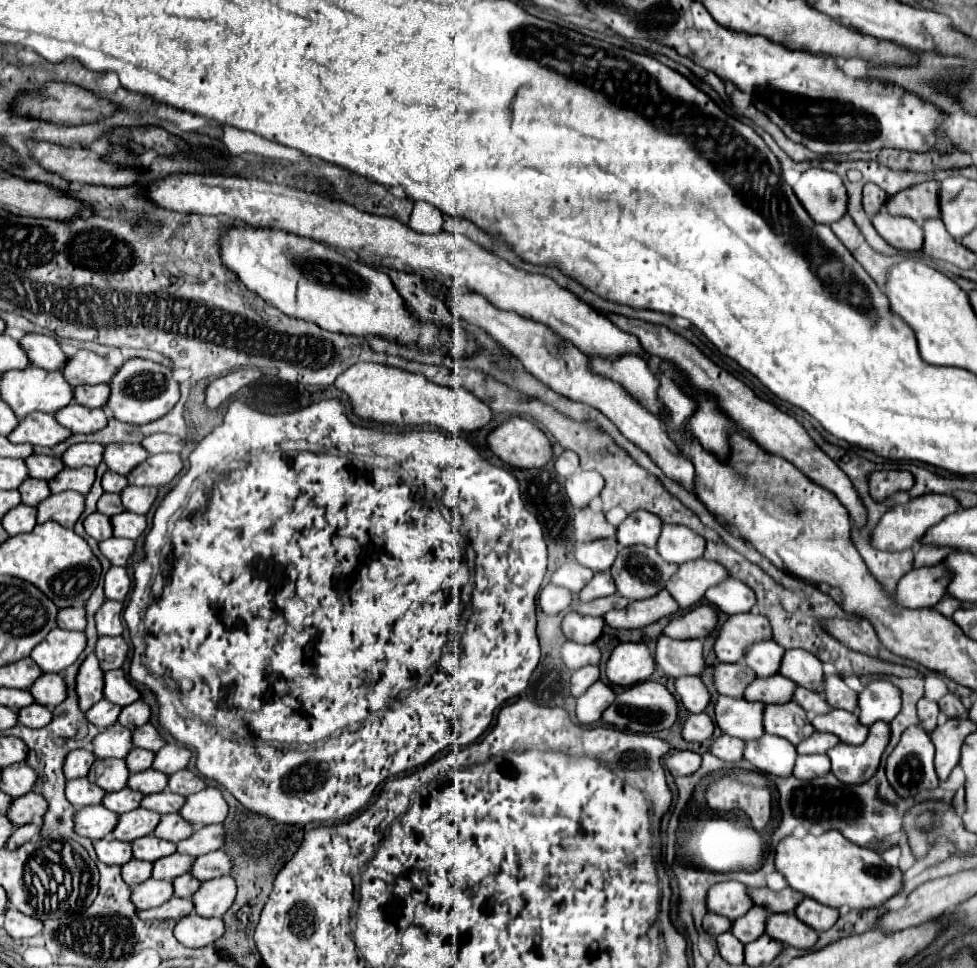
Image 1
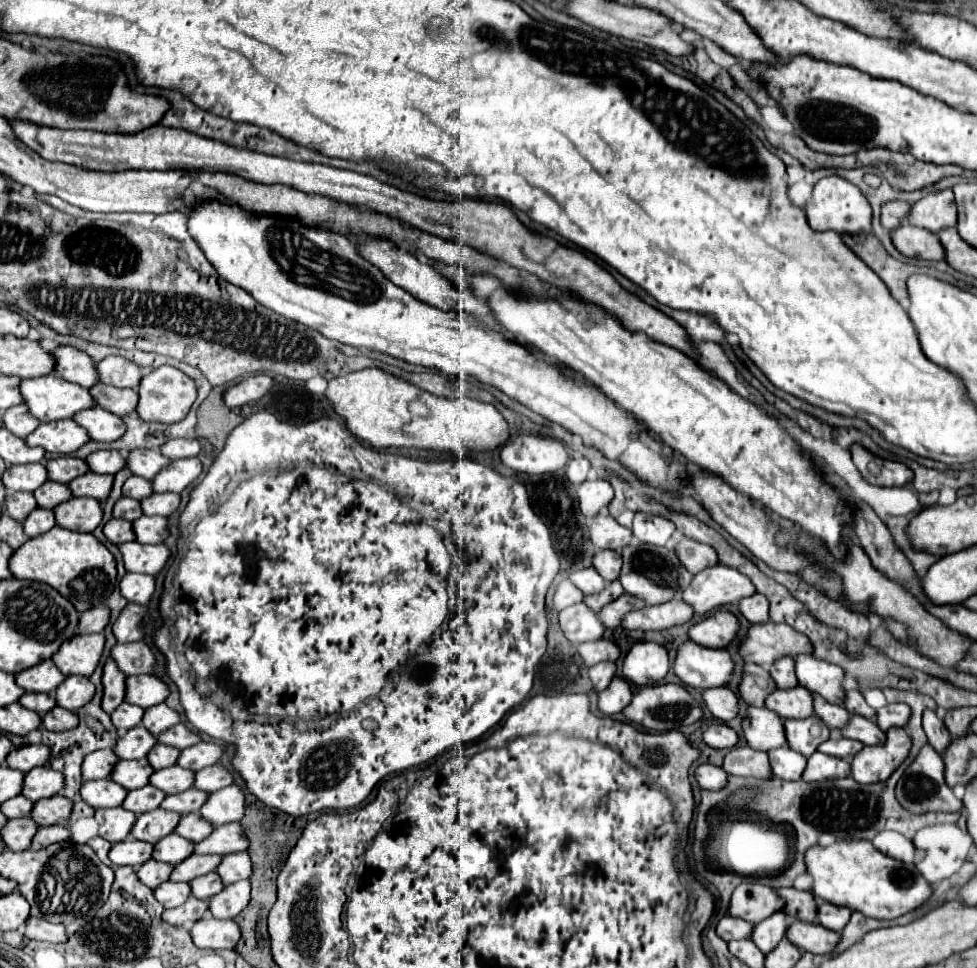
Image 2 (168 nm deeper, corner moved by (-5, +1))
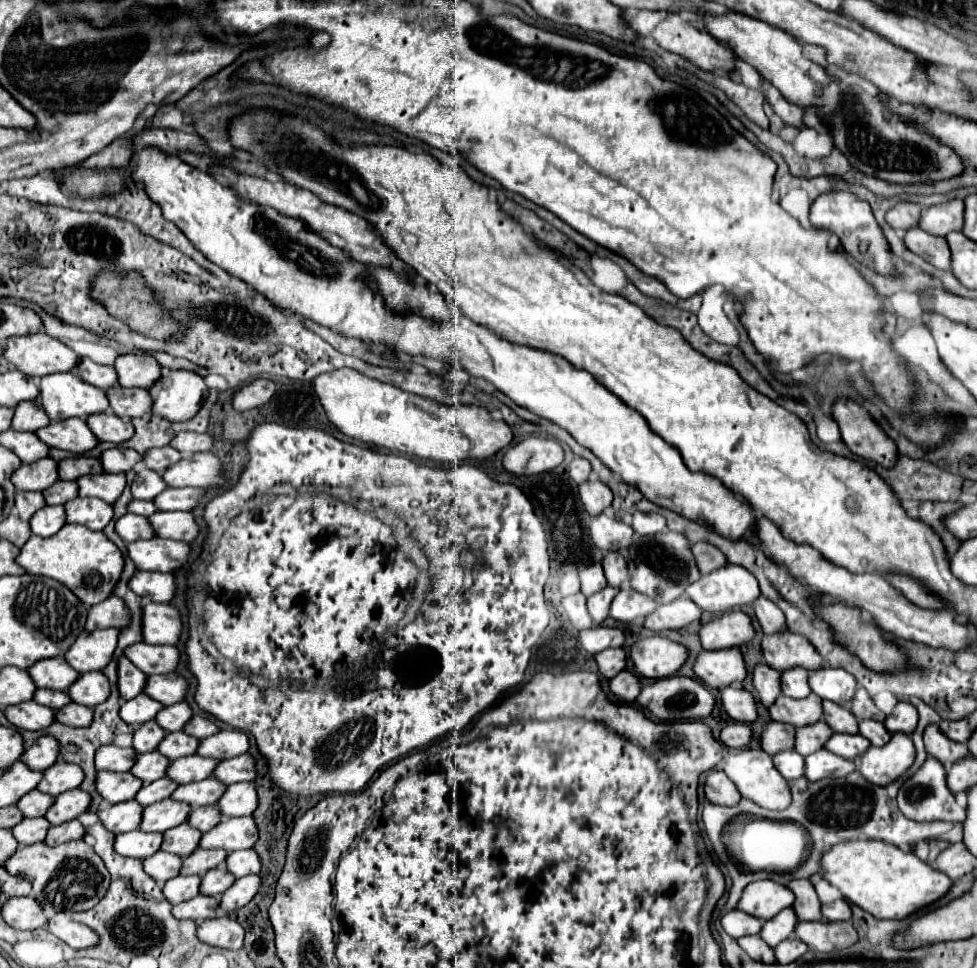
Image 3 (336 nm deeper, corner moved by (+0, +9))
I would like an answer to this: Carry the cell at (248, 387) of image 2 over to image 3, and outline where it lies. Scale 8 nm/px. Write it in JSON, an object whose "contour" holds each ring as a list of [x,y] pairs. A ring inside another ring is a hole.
{"contour":[[[254,379],[250,381],[248,385],[240,387],[234,391],[234,397],[232,397],[232,405],[236,411],[246,411],[246,409],[252,409],[252,407],[260,407],[264,405],[272,395],[274,395],[276,387],[270,379]]]}

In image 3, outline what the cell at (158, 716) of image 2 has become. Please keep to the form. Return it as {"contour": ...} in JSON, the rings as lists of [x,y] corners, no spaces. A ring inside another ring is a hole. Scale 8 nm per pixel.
{"contour":[[[180,701],[180,703],[174,703],[174,705],[168,705],[164,707],[162,711],[156,713],[156,723],[164,729],[164,731],[182,731],[182,727],[188,723],[188,719],[192,717],[192,711],[188,707],[188,703]]]}

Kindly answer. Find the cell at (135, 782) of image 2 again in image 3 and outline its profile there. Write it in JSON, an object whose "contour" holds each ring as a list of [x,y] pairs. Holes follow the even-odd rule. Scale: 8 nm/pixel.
{"contour":[[[148,751],[148,753],[138,755],[130,773],[136,775],[138,779],[142,779],[144,783],[150,783],[150,781],[156,781],[156,779],[164,777],[164,771],[166,771],[168,763],[170,761],[164,755],[160,755],[158,751]]]}

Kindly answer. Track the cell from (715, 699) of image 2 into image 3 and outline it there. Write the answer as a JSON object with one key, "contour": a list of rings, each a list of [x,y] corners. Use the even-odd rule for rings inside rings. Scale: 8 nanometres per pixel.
{"contour":[[[738,687],[722,689],[722,709],[734,721],[756,721],[756,699],[746,689]]]}

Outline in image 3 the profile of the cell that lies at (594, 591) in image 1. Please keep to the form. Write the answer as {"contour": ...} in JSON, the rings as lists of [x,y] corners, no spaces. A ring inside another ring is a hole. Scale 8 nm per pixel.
{"contour":[[[606,587],[606,589],[598,591],[596,595],[588,597],[588,613],[594,619],[594,625],[600,625],[608,617],[608,607],[618,591],[620,589],[616,589],[616,587]]]}

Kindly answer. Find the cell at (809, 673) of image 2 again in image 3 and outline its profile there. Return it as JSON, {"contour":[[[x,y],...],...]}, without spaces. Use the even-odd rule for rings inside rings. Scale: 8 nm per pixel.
{"contour":[[[834,667],[812,671],[808,683],[812,693],[816,693],[822,699],[830,699],[838,705],[850,703],[850,697],[854,697],[856,691],[856,679],[850,673]]]}

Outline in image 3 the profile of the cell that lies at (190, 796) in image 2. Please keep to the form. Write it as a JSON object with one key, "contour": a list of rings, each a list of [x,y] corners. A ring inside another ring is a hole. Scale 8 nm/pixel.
{"contour":[[[208,777],[208,779],[202,779],[202,781],[180,785],[172,793],[172,799],[184,801],[190,807],[196,807],[196,805],[200,805],[200,807],[202,805],[216,805],[216,799],[220,799],[224,789],[226,789],[226,785],[218,783],[218,779],[214,779],[214,777]]]}

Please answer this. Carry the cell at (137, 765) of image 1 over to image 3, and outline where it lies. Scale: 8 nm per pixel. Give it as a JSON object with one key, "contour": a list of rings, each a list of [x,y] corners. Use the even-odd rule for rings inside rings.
{"contour":[[[176,731],[176,733],[166,733],[166,737],[160,741],[158,745],[158,751],[168,757],[170,761],[178,759],[178,757],[186,757],[186,755],[192,755],[198,747],[198,739],[182,733],[182,731]]]}

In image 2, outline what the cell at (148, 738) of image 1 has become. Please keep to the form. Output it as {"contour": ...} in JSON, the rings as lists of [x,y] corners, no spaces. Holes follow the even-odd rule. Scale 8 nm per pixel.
{"contour":[[[179,723],[179,725],[171,727],[169,731],[161,733],[157,739],[159,739],[159,743],[167,743],[167,745],[173,745],[177,749],[185,749],[185,747],[191,747],[191,745],[201,741],[201,737],[193,731],[189,731],[183,723]]]}

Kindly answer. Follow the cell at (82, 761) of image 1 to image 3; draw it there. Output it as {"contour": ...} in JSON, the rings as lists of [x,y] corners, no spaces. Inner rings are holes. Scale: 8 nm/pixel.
{"contour":[[[102,745],[94,753],[96,771],[128,771],[136,759],[136,751],[120,749],[114,745]]]}

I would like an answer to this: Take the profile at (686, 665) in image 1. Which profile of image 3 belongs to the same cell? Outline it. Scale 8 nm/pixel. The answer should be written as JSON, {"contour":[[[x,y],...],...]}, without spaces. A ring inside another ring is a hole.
{"contour":[[[738,647],[728,649],[702,649],[692,665],[692,671],[698,679],[702,679],[708,687],[740,687],[746,679],[744,659]]]}

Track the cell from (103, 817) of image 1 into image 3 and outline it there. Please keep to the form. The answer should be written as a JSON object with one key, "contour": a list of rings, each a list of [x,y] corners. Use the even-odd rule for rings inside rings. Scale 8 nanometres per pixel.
{"contour":[[[124,801],[118,805],[104,805],[98,809],[98,819],[102,825],[112,831],[112,833],[126,833],[138,829],[138,823],[142,821],[142,811],[144,807],[140,803]]]}

